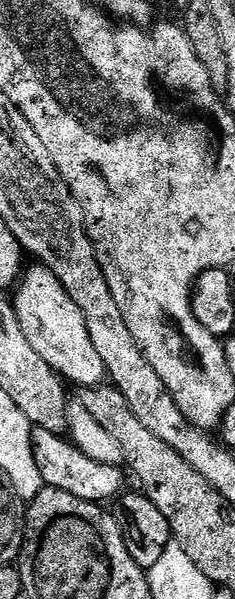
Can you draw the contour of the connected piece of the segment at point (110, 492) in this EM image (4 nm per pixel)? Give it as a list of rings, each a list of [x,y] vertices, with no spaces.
[[[43,426],[33,427],[30,431],[32,436],[32,452],[36,464],[40,468],[40,476],[46,486],[56,488],[60,492],[72,492],[80,500],[88,500],[99,504],[109,503],[109,498],[117,499],[123,493],[122,466],[112,464],[100,464],[92,460],[92,456],[84,456],[80,448],[67,440],[62,434],[48,432]]]

